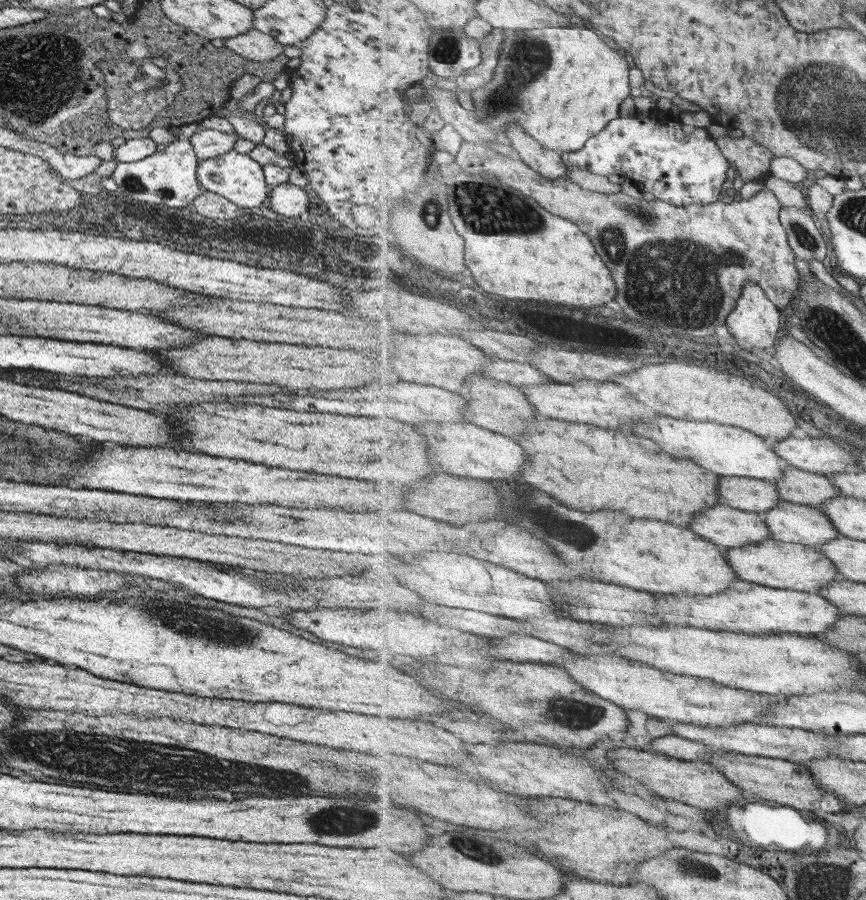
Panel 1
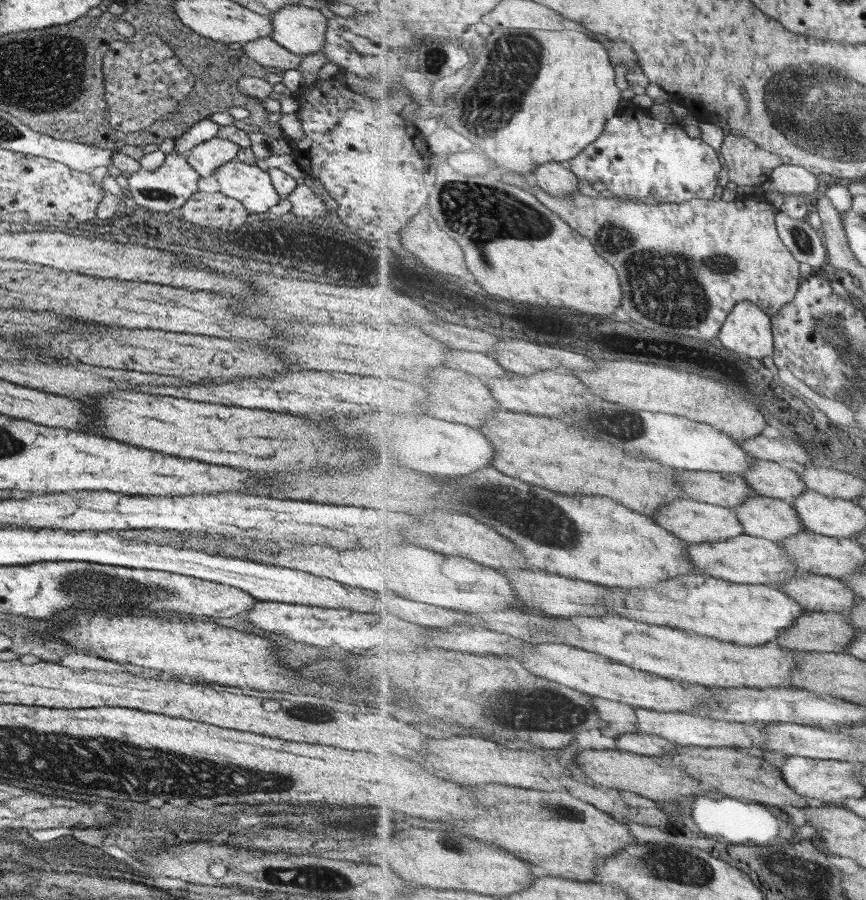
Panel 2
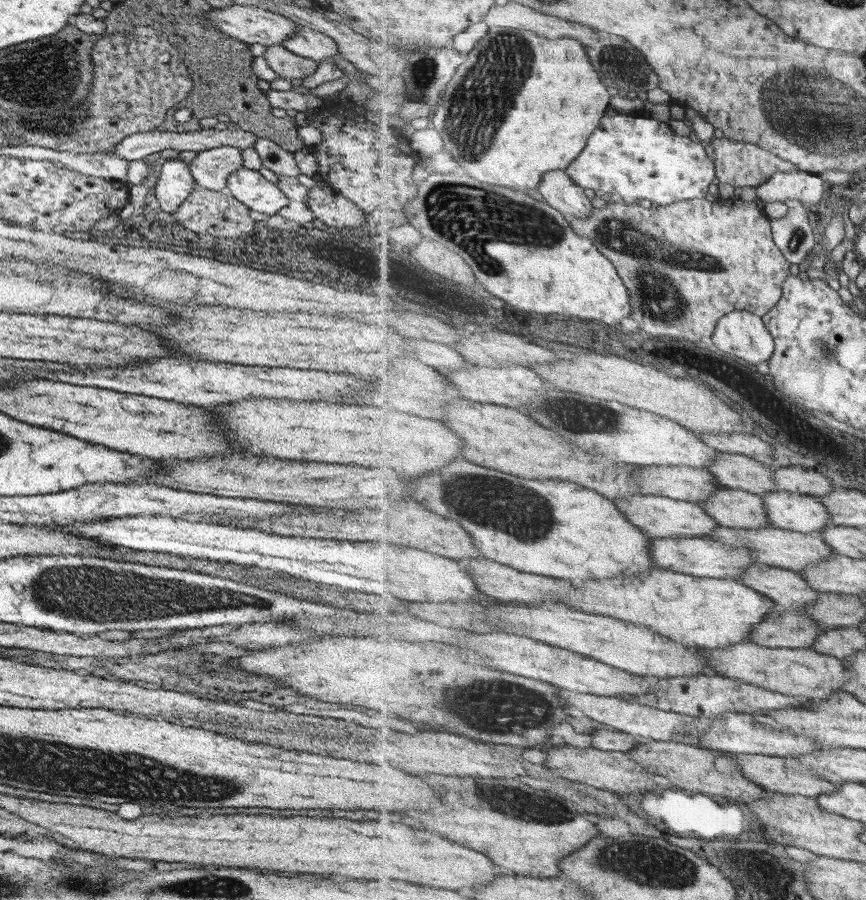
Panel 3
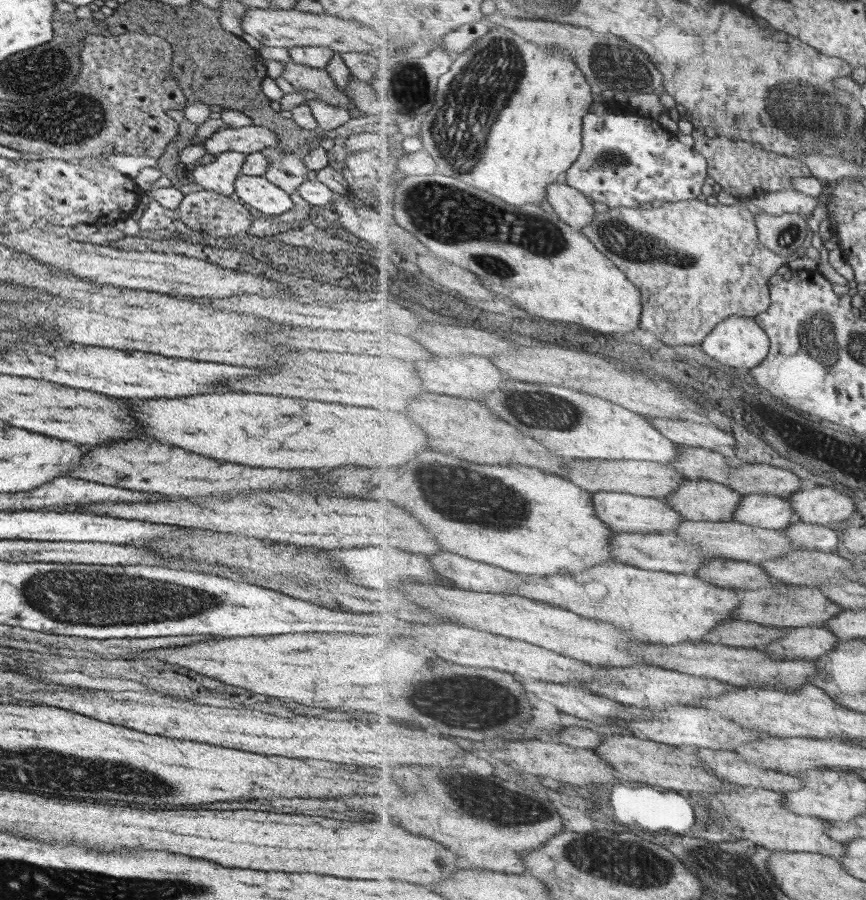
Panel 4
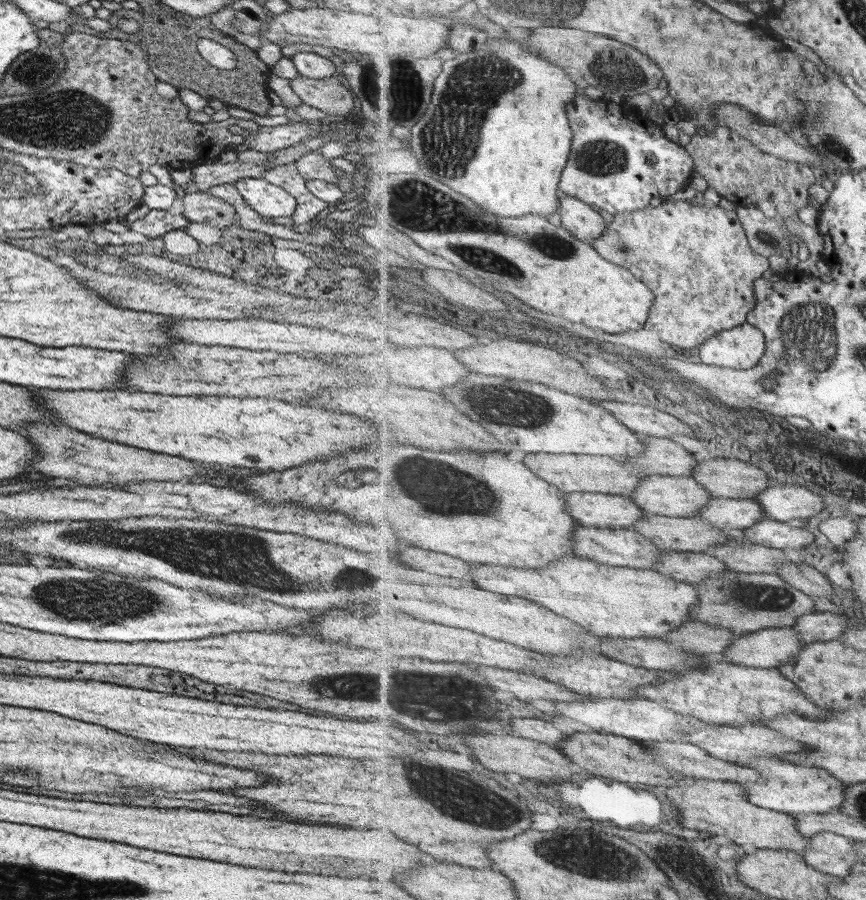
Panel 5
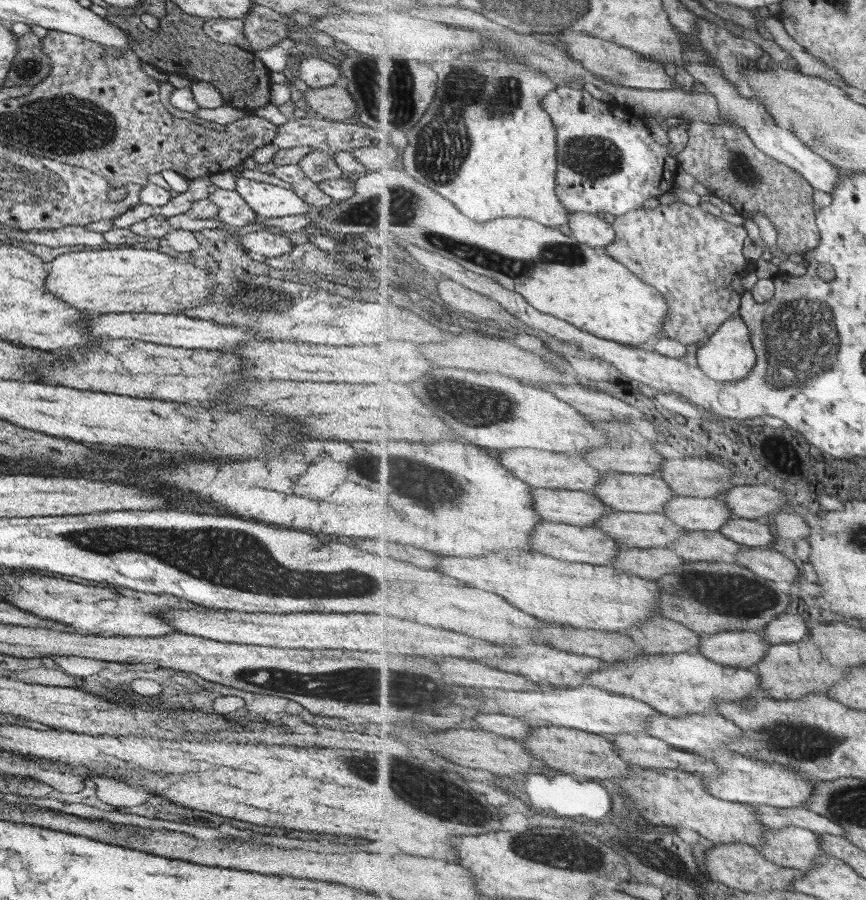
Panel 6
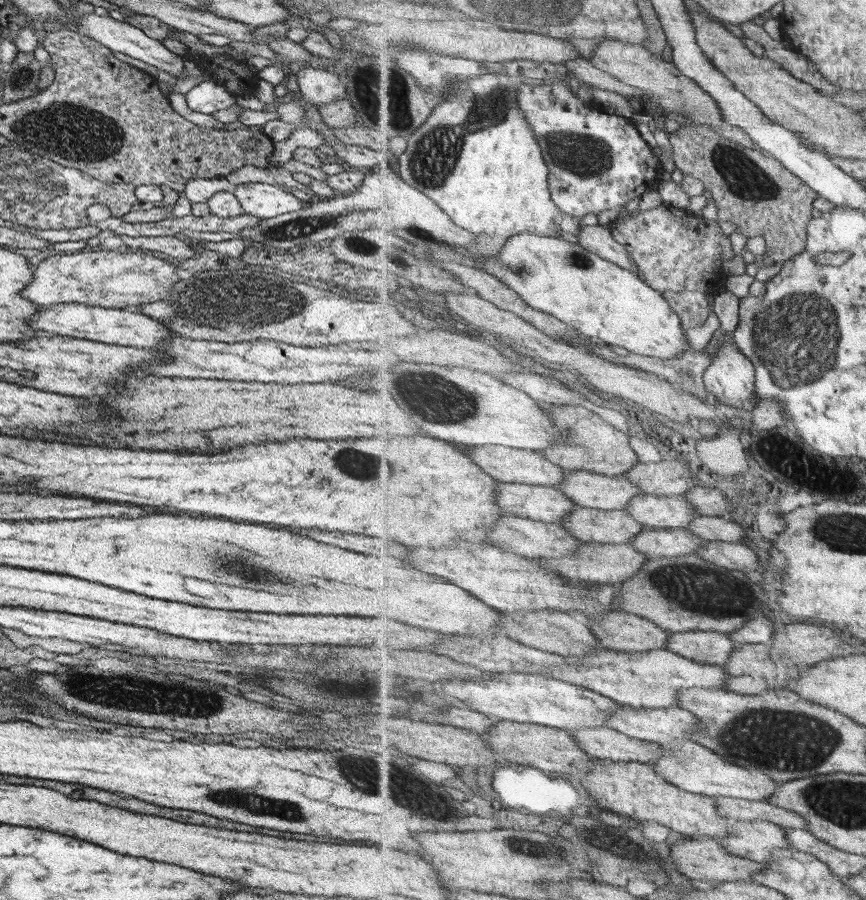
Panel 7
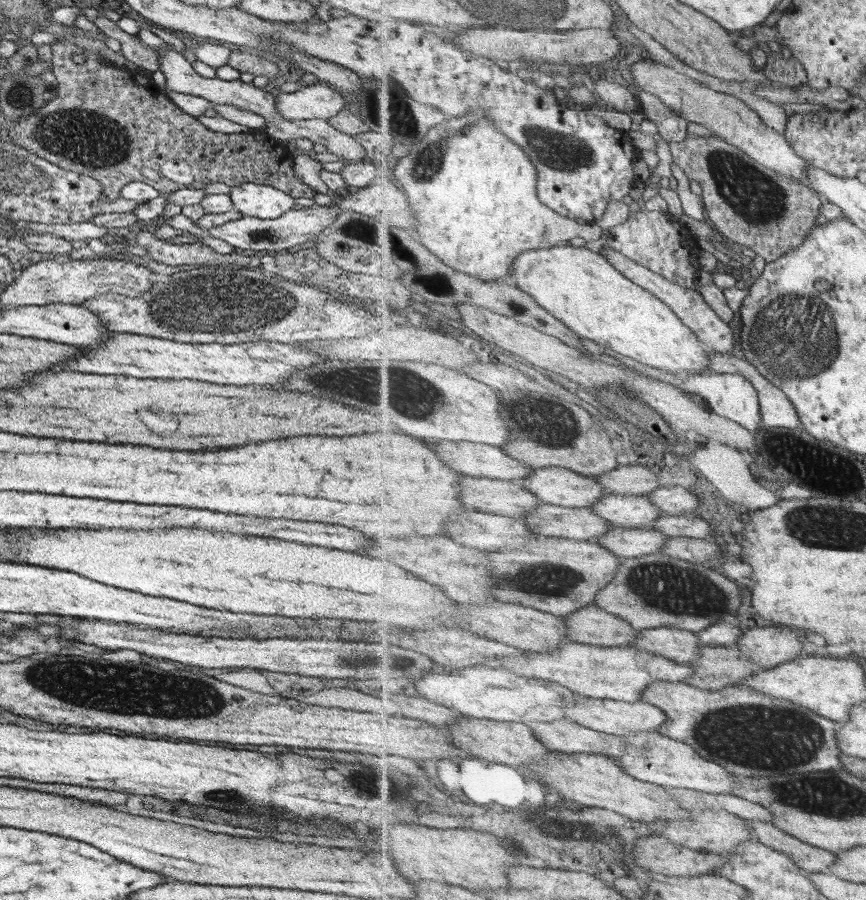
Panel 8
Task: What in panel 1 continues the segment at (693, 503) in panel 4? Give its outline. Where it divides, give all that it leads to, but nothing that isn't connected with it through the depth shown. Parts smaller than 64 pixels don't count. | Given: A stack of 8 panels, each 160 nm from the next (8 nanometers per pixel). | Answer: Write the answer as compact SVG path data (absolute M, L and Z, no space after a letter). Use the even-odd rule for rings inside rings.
M783 500L769 512L763 513L763 516L770 526L772 538L777 539L778 541L799 543L819 548L821 544L827 544L828 542L843 536L842 532L831 520L831 517L818 507Z

